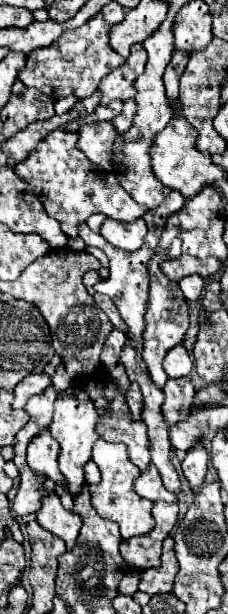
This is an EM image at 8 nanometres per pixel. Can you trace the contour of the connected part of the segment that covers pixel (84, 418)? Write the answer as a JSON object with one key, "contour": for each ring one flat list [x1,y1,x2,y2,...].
{"contour":[[69,387,65,393,61,393,55,401,55,417,49,425,49,431,53,435,53,439,59,443,61,451,59,451,59,471,65,477,65,489,75,497,79,495,79,491,85,485,83,479,83,467,85,463,91,459,91,447,97,439,97,409,95,405,89,401,89,397,85,395,85,391,79,391,79,387]]}

